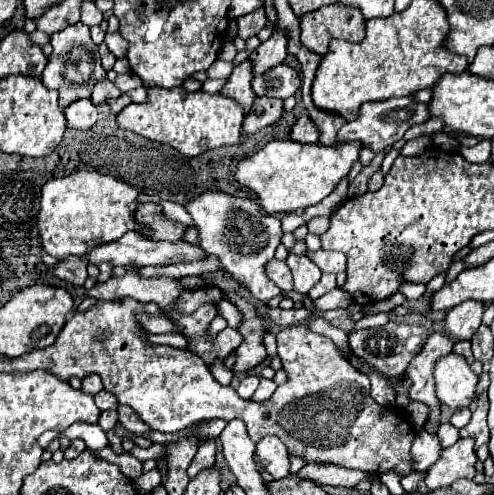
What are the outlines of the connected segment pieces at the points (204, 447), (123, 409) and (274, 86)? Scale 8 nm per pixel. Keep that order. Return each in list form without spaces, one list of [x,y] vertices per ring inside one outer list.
[[[204,441],[200,443],[198,451],[196,451],[196,457],[192,459],[190,467],[188,467],[188,477],[194,479],[200,471],[206,471],[210,467],[214,467],[214,457],[216,457],[216,443],[214,441]]]
[[[118,406],[118,422],[128,431],[144,434],[151,429],[138,417],[138,415],[128,406]]]
[[[282,63],[270,71],[266,71],[264,75],[258,75],[252,79],[252,89],[254,93],[260,95],[268,95],[268,97],[278,97],[278,99],[286,99],[290,95],[294,95],[300,89],[300,77],[298,73]]]

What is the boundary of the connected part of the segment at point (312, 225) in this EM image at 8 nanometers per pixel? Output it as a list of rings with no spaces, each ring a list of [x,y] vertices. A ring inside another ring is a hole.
[[[314,217],[307,223],[307,228],[309,233],[315,234],[315,235],[322,235],[325,233],[329,228],[330,220],[328,217]]]

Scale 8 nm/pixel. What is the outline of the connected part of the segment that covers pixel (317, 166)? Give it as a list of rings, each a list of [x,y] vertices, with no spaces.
[[[270,141],[260,151],[240,161],[234,177],[240,185],[246,185],[260,197],[260,205],[266,213],[294,213],[316,205],[330,195],[360,159],[360,151],[362,143],[338,143],[324,147],[320,143]]]

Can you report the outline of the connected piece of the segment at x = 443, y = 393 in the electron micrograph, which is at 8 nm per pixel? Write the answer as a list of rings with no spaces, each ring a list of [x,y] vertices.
[[[448,353],[434,363],[436,395],[452,409],[464,409],[470,405],[478,377],[472,373],[466,359],[458,353]]]

